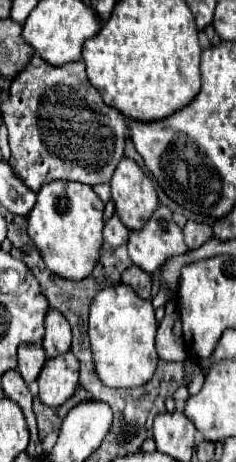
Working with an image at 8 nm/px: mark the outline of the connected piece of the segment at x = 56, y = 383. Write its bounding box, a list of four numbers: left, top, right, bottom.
[39,352,79,408]

